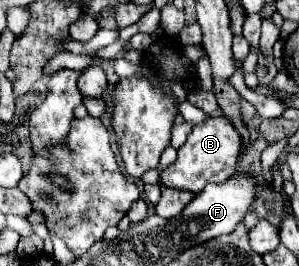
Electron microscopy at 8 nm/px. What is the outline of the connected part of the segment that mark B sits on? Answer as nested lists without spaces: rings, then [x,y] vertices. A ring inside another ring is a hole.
[[[225,116],[209,118],[207,122],[191,130],[185,144],[177,150],[177,160],[159,174],[161,176],[159,184],[189,192],[201,192],[205,184],[225,182],[235,172],[235,162],[239,160],[239,152],[241,152],[241,138],[237,130],[231,126],[231,122]]]

